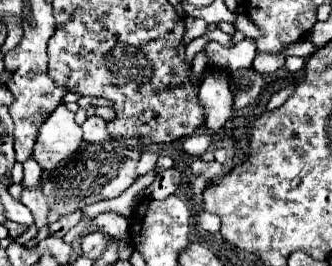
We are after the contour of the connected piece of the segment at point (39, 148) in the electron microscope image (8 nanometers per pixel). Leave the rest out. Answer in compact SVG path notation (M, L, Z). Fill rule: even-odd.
M59 105L41 125L33 145L33 157L45 171L53 171L65 163L81 147L81 125L73 117L65 105Z

